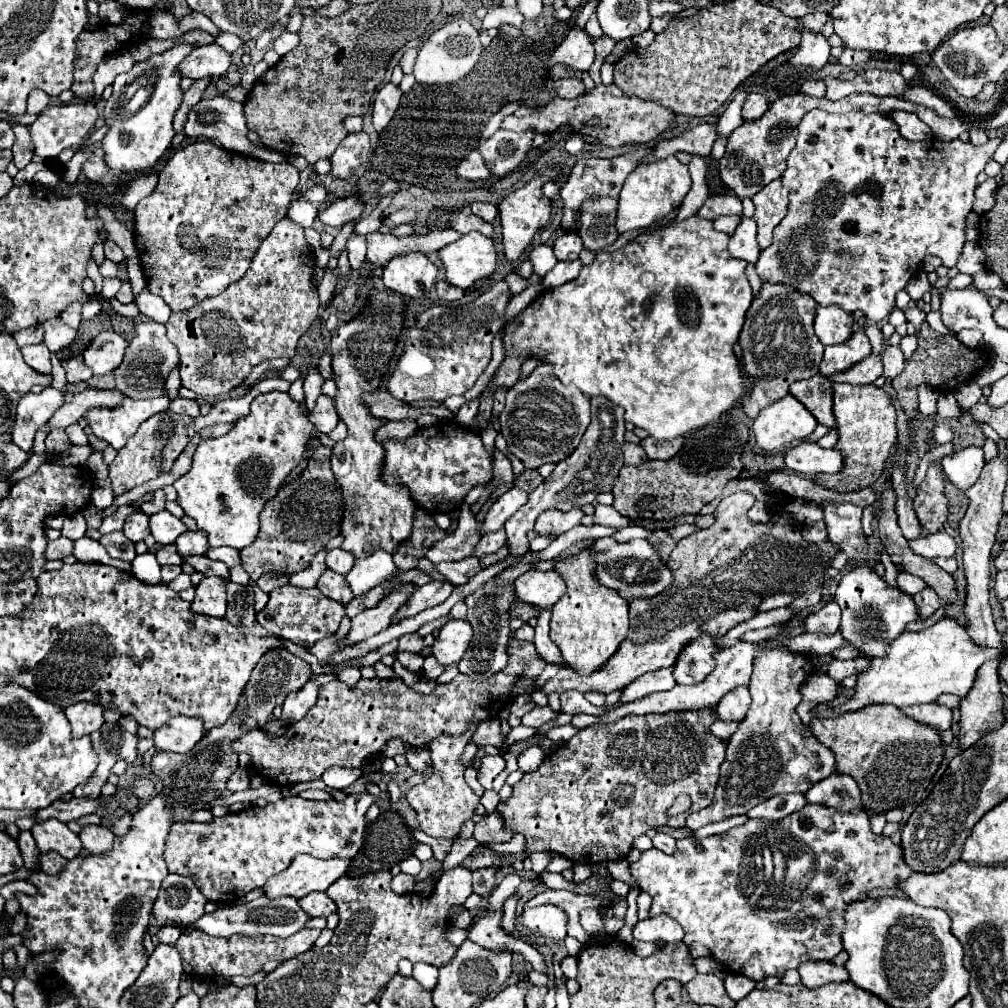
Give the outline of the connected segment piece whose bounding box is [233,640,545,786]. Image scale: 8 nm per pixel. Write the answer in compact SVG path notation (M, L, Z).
M511 640L511 644L509 644L509 664L507 664L505 672L497 672L497 676L491 676L489 680L481 680L481 682L477 682L477 680L473 680L465 674L459 674L453 682L439 684L439 688L429 696L417 694L407 684L403 684L403 680L399 680L399 678L393 678L393 680L379 680L379 678L359 680L359 684L355 688L347 688L343 682L335 680L335 682L329 682L329 684L321 686L317 704L311 708L311 712L307 712L303 720L291 724L283 736L269 738L263 730L249 730L241 736L241 740L237 740L233 750L251 754L257 774L267 776L265 780L271 782L271 784L287 786L287 784L295 784L295 782L311 782L311 780L321 778L321 774L331 766L359 768L369 756L381 752L383 744L391 738L401 738L409 746L419 748L419 746L427 746L429 740L437 738L439 734L457 736L457 734L465 732L469 720L483 722L489 716L493 718L493 716L499 714L499 710L513 696L533 692L533 678L543 668L545 668L545 662L535 654L535 644L533 642Z

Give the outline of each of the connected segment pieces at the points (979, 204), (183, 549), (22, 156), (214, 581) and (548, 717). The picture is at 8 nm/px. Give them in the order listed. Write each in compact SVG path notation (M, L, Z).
M989 178L987 182L979 184L977 190L975 190L975 202L973 202L973 212L983 216L985 212L989 212L995 204L995 190L997 190L997 184L993 178Z
M197 530L197 532L185 532L183 536L177 538L175 546L177 546L177 554L181 558L187 558L187 556L205 556L207 550L209 550L209 544L205 540L205 534L201 534L201 530Z
M13 124L13 132L15 132L15 144L13 144L13 162L15 166L21 170L25 168L31 158L33 158L33 142L31 142L31 136L29 136L29 128L27 126L21 126L21 124Z
M217 576L203 578L195 590L191 610L197 614L205 614L205 616L225 618L225 608L227 608L225 598L227 598L225 582L221 578L217 578Z
M535 706L529 714L523 716L523 724L525 726L539 728L539 726L543 726L543 724L555 720L555 718L557 718L557 712L553 712L549 706L543 706L543 708L541 706Z

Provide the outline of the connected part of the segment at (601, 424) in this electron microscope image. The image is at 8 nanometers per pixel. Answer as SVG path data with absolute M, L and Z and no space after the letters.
M593 396L591 424L587 426L579 448L569 456L569 460L557 464L555 472L529 494L529 502L521 510L517 510L513 518L505 522L507 548L511 556L525 556L529 552L527 532L533 530L535 518L541 512L549 508L559 508L559 510L571 510L575 506L581 508L583 504L593 504L597 494L611 492L613 480L617 478L617 472L623 468L623 452L621 452L621 444L625 442L623 434L625 434L623 408L613 404L605 396Z

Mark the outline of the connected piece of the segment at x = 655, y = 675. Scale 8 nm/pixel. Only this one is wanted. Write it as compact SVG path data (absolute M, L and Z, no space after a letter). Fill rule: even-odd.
M659 668L653 670L641 678L637 678L633 684L629 684L623 692L623 697L619 700L618 705L627 702L633 702L635 698L647 696L651 692L659 692L659 690L669 690L673 688L677 682L673 678L673 668Z

